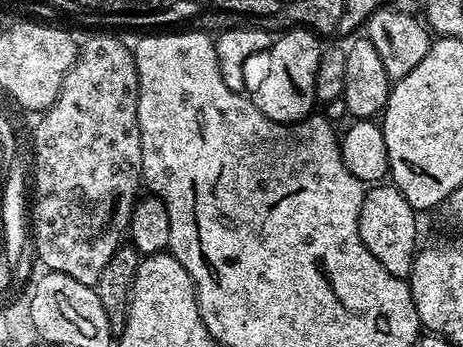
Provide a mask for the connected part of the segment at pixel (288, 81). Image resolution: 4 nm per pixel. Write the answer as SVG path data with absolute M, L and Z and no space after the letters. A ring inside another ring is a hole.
M294 26L275 39L264 52L257 52L244 66L245 91L248 99L277 124L296 124L315 111L316 66L322 57L319 37L305 27Z

